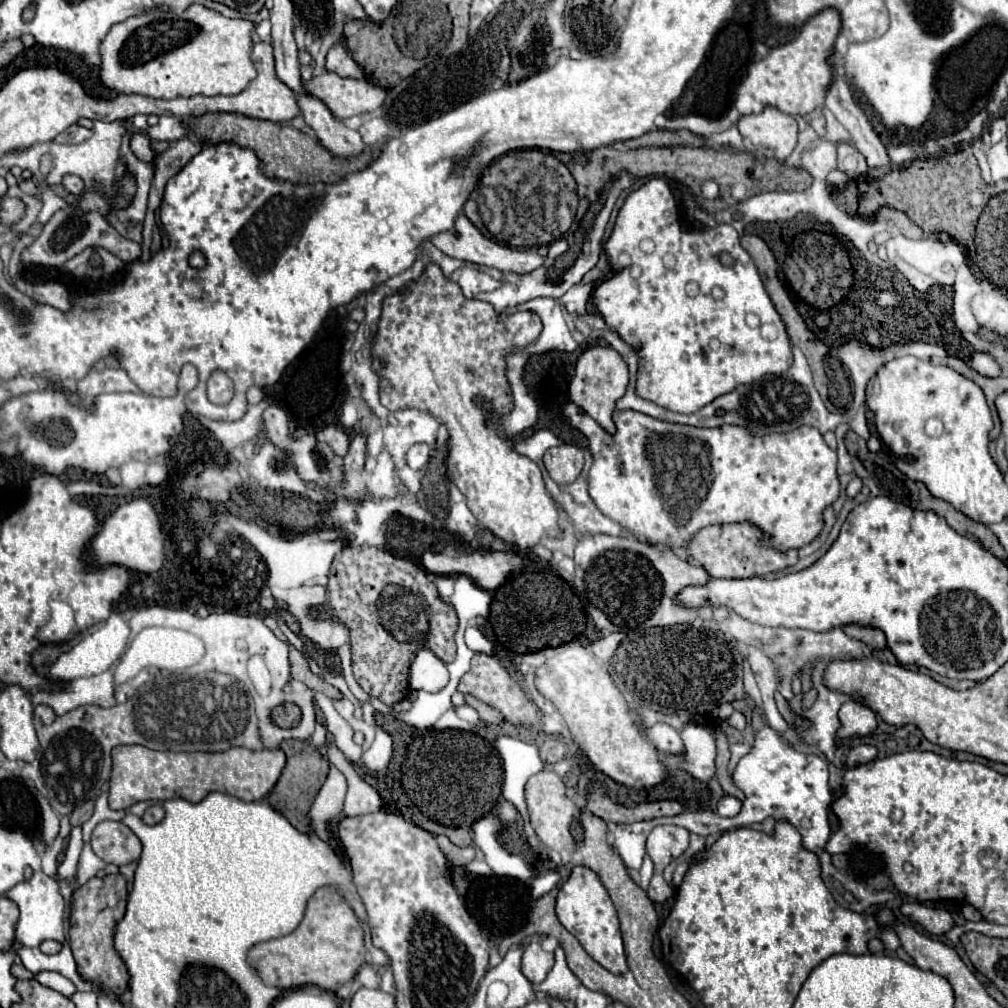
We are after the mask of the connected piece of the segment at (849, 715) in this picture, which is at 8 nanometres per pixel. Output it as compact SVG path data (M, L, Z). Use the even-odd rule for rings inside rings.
M848 701L838 711L840 729L838 737L848 739L854 735L870 735L876 729L876 714L872 713L866 705Z

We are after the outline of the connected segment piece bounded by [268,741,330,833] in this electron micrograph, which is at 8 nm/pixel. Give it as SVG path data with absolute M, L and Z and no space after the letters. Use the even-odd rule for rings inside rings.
M282 741L280 743L282 751L286 753L286 767L276 783L276 787L272 789L272 793L268 795L268 801L272 805L292 805L292 817L294 817L294 827L300 831L300 833L310 833L314 831L312 827L312 819L308 817L310 813L310 807L314 803L314 797L316 793L320 791L322 783L326 781L326 775L328 775L328 761L320 755L320 751L316 751L314 745L306 743L306 741ZM294 789L294 791L292 791Z

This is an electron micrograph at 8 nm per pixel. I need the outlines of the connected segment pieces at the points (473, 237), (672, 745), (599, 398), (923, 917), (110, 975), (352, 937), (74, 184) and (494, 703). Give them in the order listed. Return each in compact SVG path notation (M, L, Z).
M460 215L454 223L452 229L448 231L442 231L438 235L432 237L432 243L444 251L446 255L454 257L454 259L462 259L462 261L470 261L470 263L476 263L476 265L484 265L484 267L494 267L498 271L506 271L506 273L518 273L518 275L526 275L526 273L532 273L534 269L542 267L544 265L544 257L540 257L538 253L530 251L530 249L514 249L514 247L500 247L498 243L494 243L492 239L486 239L472 223L466 215Z
M658 723L654 727L648 727L646 735L658 747L658 751L662 751L662 753L670 753L670 755L682 755L682 753L686 753L678 731L672 729L670 725Z
M592 347L584 351L576 363L574 377L570 381L570 401L582 407L596 423L608 423L608 431L614 433L616 425L612 413L616 411L616 401L626 393L628 387L628 365L624 357L612 347Z
M904 903L900 907L902 915L918 923L926 933L930 935L942 935L948 933L954 925L952 915L946 909L936 909L936 907L926 907L922 903Z
M106 875L104 879L90 879L86 885L74 889L70 903L70 949L78 965L78 973L84 981L96 983L98 989L122 997L128 989L128 971L124 961L114 949L114 931L118 921L124 917L128 889L124 877Z
M320 887L308 901L306 913L302 923L296 927L296 931L292 931L290 935L278 937L278 939L270 939L264 943L258 943L250 949L248 953L248 963L258 971L258 975L262 977L262 981L266 981L266 985L270 987L278 987L278 989L296 989L302 985L318 985L324 991L338 991L344 983L352 981L358 967L366 961L366 947L364 947L364 931L360 921L356 919L354 911L350 909L350 905L342 899L342 895L334 889L334 887Z
M66 175L66 177L62 179L62 185L64 185L64 189L66 189L68 193L72 193L72 195L80 195L80 193L84 191L84 181L82 181L78 175Z
M478 653L474 659L474 673L468 673L460 681L460 691L474 695L476 699L498 709L504 715L504 719L510 721L512 725L532 725L538 721L538 709L532 703L532 699L524 693L524 689L508 675L508 671L494 657Z

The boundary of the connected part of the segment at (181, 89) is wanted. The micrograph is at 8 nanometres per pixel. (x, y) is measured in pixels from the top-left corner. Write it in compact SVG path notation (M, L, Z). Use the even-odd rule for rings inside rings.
M192 5L180 13L176 11L150 11L128 17L126 21L112 25L110 33L102 39L100 53L100 81L104 87L118 93L138 93L156 99L176 99L192 95L236 95L248 87L256 77L256 69L250 61L254 23L242 19L226 19L224 15Z

